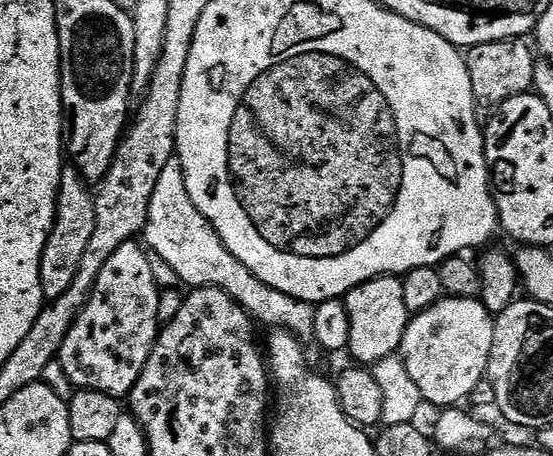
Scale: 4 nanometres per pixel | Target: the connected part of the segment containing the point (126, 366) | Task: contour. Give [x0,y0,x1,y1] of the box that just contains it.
[58,241,161,400]

